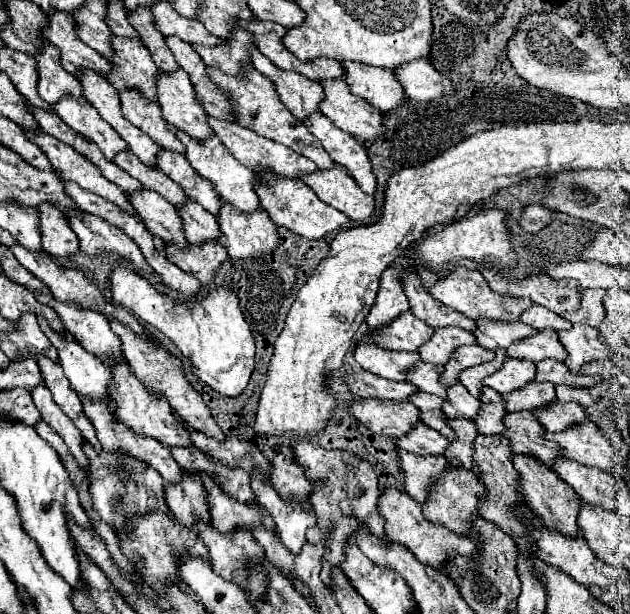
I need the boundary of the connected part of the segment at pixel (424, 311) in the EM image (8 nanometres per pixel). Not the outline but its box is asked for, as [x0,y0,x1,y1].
[403,270,475,332]

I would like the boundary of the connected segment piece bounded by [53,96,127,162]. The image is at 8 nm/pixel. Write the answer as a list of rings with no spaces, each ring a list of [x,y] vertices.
[[[63,98],[53,106],[55,114],[77,134],[93,140],[107,160],[115,160],[115,154],[127,150],[127,144],[119,138],[119,134],[107,126],[103,118],[99,118],[97,110],[89,102],[79,102],[75,98]]]

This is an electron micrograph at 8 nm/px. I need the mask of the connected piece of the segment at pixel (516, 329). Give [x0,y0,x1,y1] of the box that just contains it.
[477,322,537,352]

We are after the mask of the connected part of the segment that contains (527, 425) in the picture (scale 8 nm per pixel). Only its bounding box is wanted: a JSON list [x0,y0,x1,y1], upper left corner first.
[505,412,563,468]

